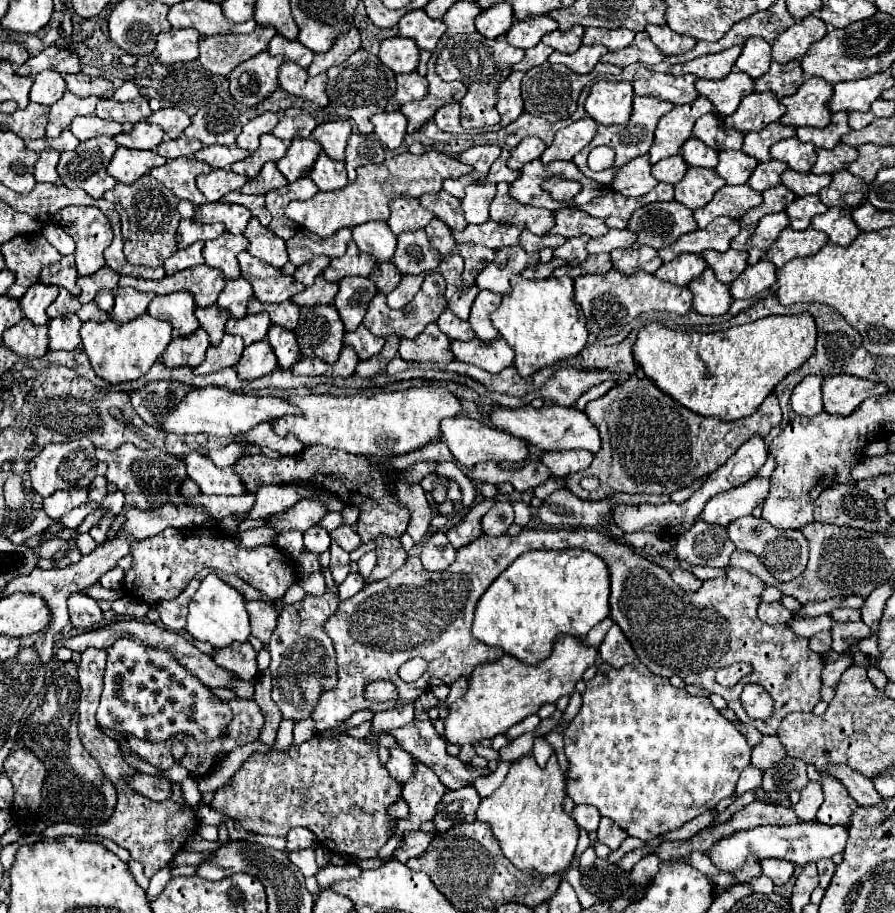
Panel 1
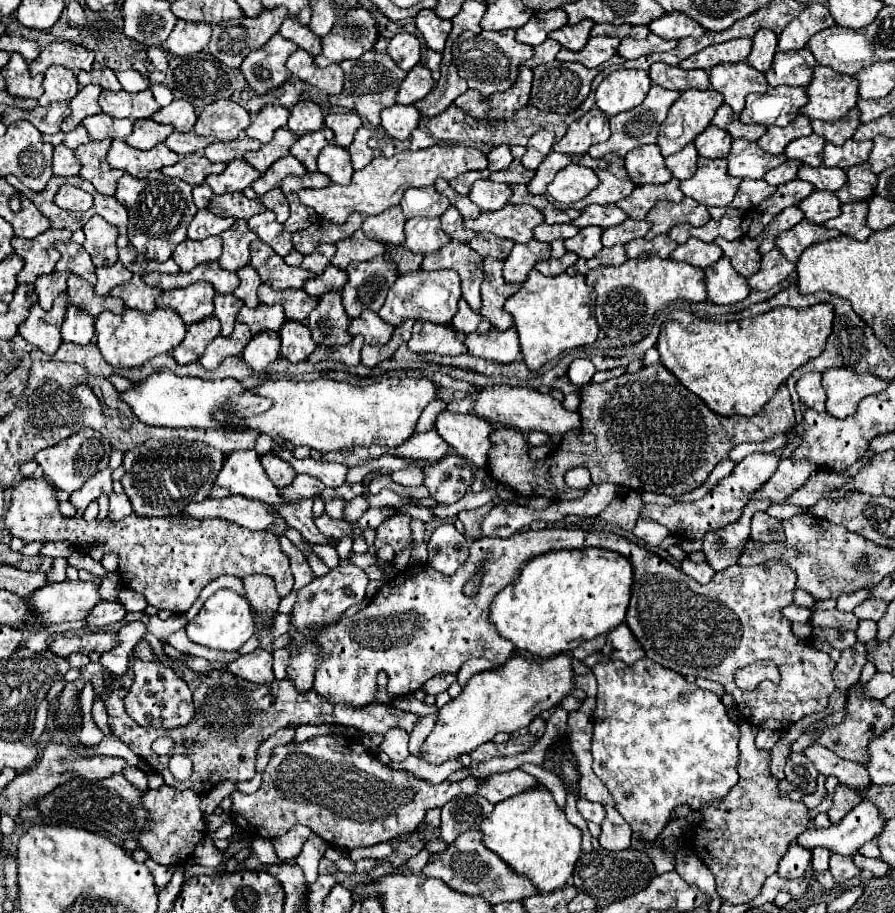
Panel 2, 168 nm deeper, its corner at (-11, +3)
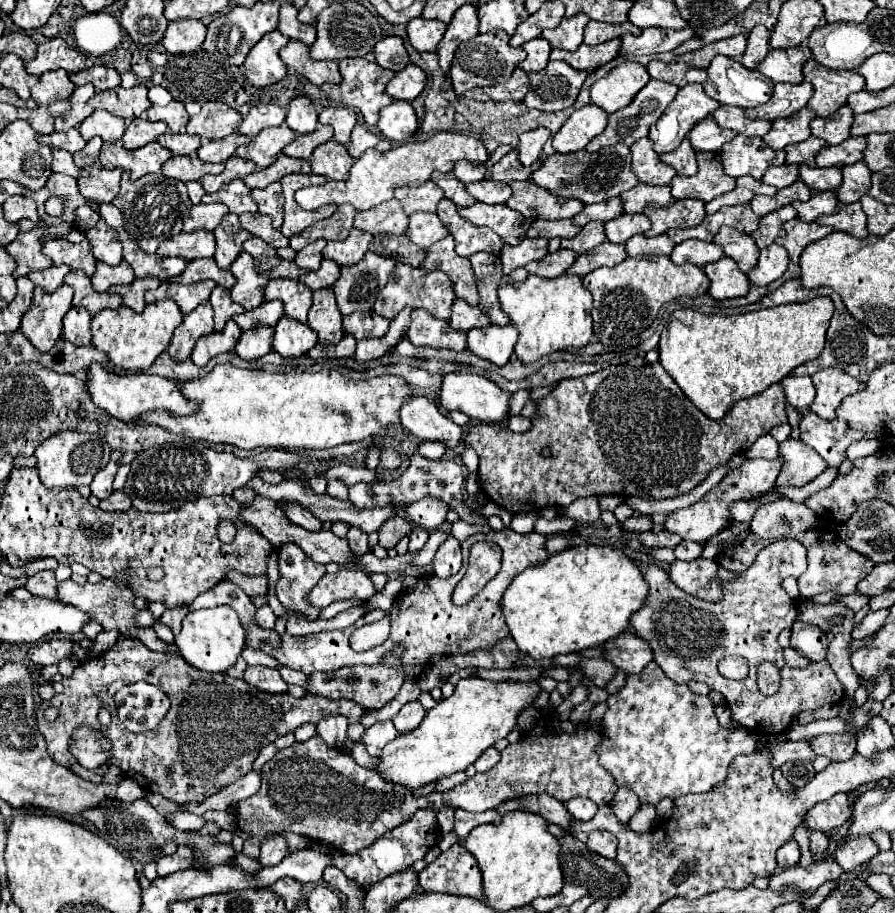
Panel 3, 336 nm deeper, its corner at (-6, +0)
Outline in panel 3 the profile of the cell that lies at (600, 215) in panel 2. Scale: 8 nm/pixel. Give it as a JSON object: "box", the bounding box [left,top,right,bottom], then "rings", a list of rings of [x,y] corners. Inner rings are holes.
{"box":[573,197,623,227],"rings":[[[615,197],[615,199],[609,199],[609,201],[597,203],[597,205],[585,205],[583,211],[573,217],[573,223],[583,227],[589,221],[609,221],[615,215],[621,215],[621,213],[623,213],[621,197]]]}

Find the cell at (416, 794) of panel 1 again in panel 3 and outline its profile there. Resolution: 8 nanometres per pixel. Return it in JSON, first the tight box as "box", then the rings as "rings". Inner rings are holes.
{"box":[393,701,425,733],"rings":[[[409,701],[401,707],[401,711],[393,717],[393,723],[395,723],[395,729],[399,733],[407,733],[407,731],[413,731],[425,717],[425,709],[419,701]]]}

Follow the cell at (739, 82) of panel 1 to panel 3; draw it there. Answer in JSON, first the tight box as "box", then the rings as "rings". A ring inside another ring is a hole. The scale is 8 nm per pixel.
{"box":[703,55,773,109],"rings":[[[717,55],[709,69],[709,77],[703,83],[705,93],[723,103],[741,109],[763,105],[773,95],[773,83],[757,69],[747,69],[731,57]]]}

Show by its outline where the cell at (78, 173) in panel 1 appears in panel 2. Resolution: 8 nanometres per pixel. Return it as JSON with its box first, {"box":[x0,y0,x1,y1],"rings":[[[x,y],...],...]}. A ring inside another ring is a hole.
{"box":[74,138,124,196],"rings":[[[106,138],[100,142],[88,142],[74,150],[74,154],[78,156],[78,160],[82,164],[80,178],[92,182],[94,188],[106,196],[114,196],[116,182],[120,180],[120,176],[124,176],[124,172],[112,170],[106,162],[110,144],[112,144],[112,140]]]}

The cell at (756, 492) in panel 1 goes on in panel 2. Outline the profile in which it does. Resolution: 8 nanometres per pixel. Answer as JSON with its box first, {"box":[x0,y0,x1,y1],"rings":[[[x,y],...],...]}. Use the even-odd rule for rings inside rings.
{"box":[750,458,816,502],"rings":[[[782,458],[778,464],[778,470],[772,474],[772,478],[762,484],[750,500],[772,500],[772,502],[782,502],[788,498],[796,488],[800,488],[810,474],[816,472],[816,466],[802,460],[794,462],[792,458]]]}

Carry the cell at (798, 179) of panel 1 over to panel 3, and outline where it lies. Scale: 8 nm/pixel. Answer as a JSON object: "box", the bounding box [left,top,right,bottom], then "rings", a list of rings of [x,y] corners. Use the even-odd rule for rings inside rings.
{"box":[799,165,841,191],"rings":[[[799,165],[799,177],[811,191],[831,191],[841,185],[841,169],[839,167],[819,169],[819,167]]]}

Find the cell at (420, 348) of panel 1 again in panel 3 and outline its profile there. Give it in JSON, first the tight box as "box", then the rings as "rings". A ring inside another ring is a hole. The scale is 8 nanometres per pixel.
{"box":[407,309,467,351],"rings":[[[413,309],[407,337],[413,345],[443,347],[453,351],[463,351],[467,347],[467,335],[463,331],[453,331],[445,319],[437,319],[421,309]]]}

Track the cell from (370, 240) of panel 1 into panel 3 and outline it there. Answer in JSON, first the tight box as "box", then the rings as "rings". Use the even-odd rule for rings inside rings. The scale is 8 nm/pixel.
{"box":[353,199,409,235],"rings":[[[397,199],[381,203],[379,207],[359,211],[355,217],[353,227],[369,233],[395,233],[401,235],[407,231],[409,217],[405,215],[403,207],[399,207]]]}

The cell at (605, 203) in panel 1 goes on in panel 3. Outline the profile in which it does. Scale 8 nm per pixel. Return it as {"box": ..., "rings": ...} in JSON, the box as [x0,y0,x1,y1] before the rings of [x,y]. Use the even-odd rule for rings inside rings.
{"box":[621,183,675,213],"rings":[[[639,183],[637,187],[625,191],[621,199],[627,213],[641,213],[645,207],[669,207],[675,203],[669,187],[655,187],[649,183]]]}

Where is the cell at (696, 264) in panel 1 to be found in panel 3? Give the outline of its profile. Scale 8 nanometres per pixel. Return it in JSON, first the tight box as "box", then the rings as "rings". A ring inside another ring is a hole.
{"box":[669,239,723,267],"rings":[[[689,239],[689,241],[683,241],[683,243],[675,245],[675,249],[673,249],[673,253],[669,257],[677,265],[691,263],[691,265],[703,267],[703,265],[707,265],[711,261],[719,261],[723,257],[723,249],[717,243]]]}

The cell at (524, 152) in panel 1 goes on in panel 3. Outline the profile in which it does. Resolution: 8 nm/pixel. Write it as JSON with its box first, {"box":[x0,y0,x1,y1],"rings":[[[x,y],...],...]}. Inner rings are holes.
{"box":[517,127,549,165],"rings":[[[537,127],[537,129],[531,129],[527,133],[523,133],[519,137],[519,145],[517,145],[517,153],[519,153],[519,161],[523,165],[531,165],[535,163],[539,157],[541,157],[541,149],[545,145],[545,141],[549,139],[549,131],[545,127]]]}

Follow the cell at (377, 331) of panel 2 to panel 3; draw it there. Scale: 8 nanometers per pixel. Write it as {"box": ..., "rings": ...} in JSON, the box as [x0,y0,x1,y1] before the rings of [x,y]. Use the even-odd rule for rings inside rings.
{"box":[343,311,389,341],"rings":[[[355,311],[343,317],[343,331],[353,335],[357,341],[367,337],[383,337],[387,329],[389,329],[389,321],[375,315],[373,311],[365,311],[365,313]]]}

